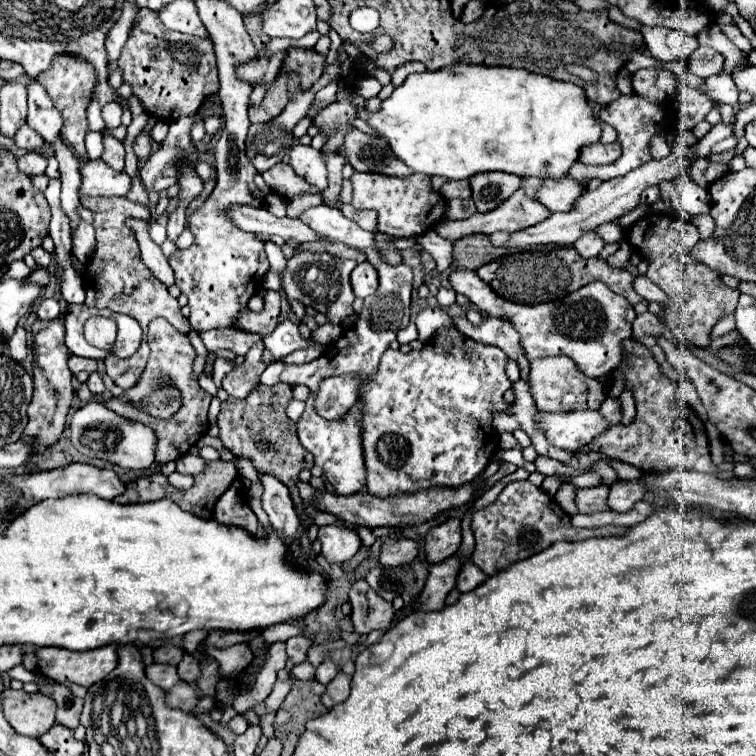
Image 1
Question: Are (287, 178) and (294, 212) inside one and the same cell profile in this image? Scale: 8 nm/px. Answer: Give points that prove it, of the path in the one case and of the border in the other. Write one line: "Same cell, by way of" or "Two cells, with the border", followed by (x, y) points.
Two cells, with the border (287, 201), (289, 201), (294, 196), (304, 195), (305, 193), (321, 194)

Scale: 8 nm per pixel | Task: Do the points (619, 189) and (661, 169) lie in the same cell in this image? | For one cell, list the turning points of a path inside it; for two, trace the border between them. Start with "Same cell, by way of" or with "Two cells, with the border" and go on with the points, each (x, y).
Same cell, by way of (639, 176)

